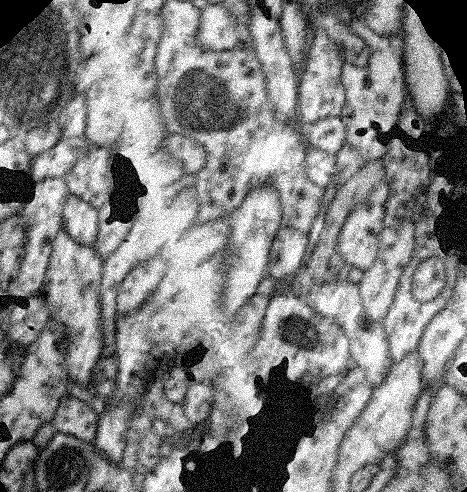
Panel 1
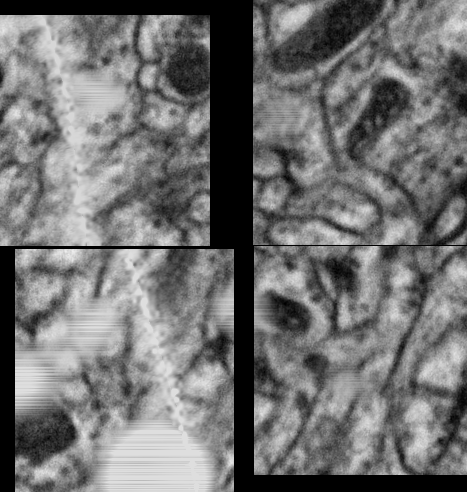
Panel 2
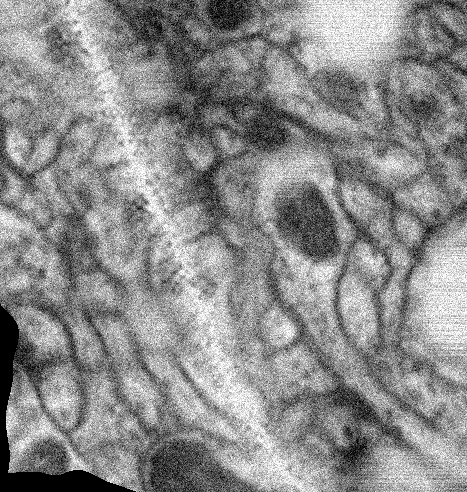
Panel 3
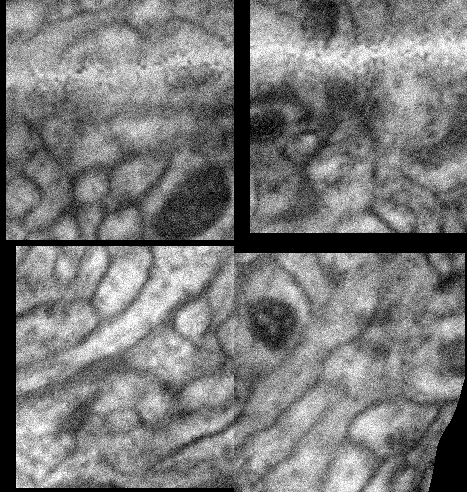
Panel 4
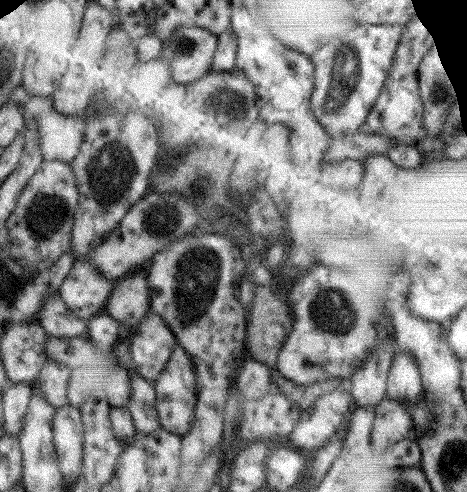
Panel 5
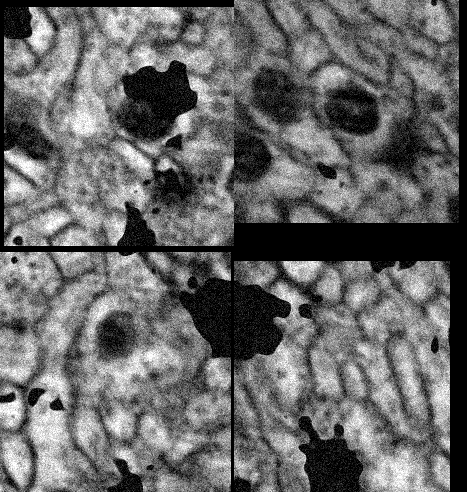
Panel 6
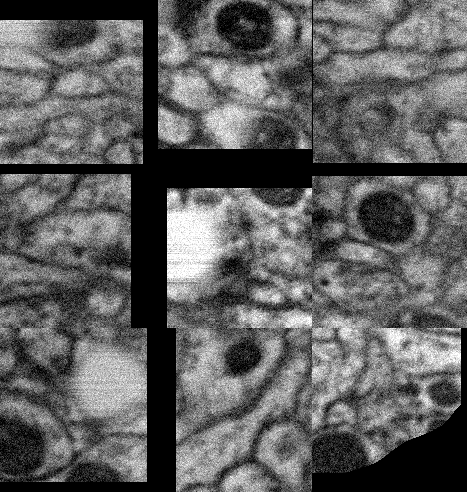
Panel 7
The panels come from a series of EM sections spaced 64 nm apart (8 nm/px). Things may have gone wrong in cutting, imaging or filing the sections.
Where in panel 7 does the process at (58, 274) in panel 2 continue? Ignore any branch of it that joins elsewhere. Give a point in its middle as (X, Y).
(189, 93)

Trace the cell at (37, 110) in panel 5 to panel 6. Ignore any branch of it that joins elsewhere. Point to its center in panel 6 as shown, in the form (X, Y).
(308, 51)

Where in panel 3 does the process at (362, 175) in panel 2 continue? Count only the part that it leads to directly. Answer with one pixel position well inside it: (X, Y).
(75, 147)

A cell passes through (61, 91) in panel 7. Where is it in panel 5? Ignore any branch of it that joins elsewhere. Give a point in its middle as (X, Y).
(24, 349)

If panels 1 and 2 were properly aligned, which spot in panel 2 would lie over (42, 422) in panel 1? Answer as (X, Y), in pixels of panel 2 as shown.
(136, 83)

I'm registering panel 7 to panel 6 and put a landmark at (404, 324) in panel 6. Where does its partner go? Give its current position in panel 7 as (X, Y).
(49, 112)

